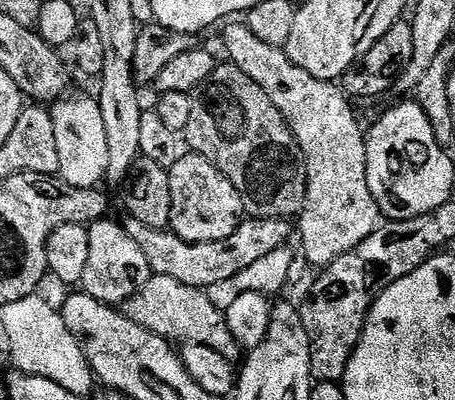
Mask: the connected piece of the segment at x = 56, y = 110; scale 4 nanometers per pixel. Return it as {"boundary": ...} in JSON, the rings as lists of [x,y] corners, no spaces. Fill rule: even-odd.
{"boundary":[[[77,94],[74,98],[62,96],[52,103],[55,124],[55,145],[59,148],[59,177],[75,188],[97,188],[105,182],[107,172],[107,131],[103,129],[103,112],[96,97]]]}

